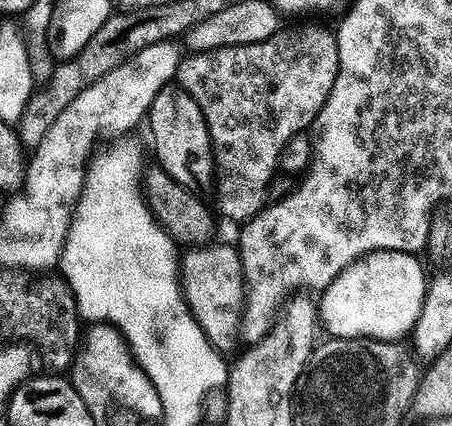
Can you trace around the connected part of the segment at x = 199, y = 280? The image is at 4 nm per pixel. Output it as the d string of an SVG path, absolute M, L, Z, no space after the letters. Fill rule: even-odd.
M200 245L189 249L185 253L188 254L185 258L183 255L180 262L180 281L184 298L188 302L188 307L192 309L192 315L196 317L196 323L202 328L202 332L212 345L220 348L231 334L240 329L240 319L244 314L246 287L244 265L240 259L239 249L235 245L212 245Z

